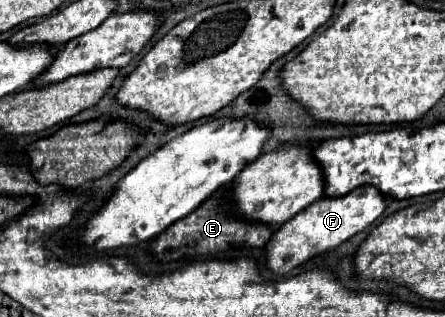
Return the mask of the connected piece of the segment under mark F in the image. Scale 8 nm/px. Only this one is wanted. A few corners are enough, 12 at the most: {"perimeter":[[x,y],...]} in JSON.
{"perimeter":[[370,184],[324,196],[280,226],[268,268],[290,272],[386,210]]}

